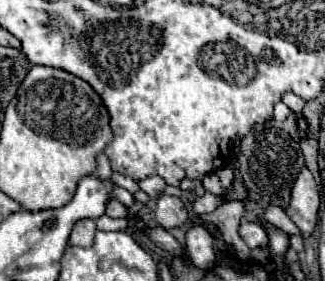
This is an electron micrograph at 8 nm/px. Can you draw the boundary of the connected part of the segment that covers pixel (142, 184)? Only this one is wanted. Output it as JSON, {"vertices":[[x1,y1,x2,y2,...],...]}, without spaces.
{"vertices":[[149,176,139,180,139,188,149,196,149,198,159,198,165,190,165,182,159,176]]}

